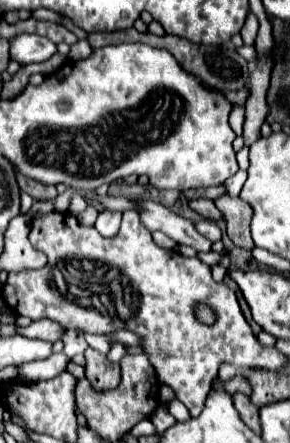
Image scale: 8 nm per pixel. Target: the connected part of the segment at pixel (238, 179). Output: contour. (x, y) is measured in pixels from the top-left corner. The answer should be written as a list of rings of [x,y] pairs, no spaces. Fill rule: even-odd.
[[[239,170],[237,174],[235,174],[235,176],[231,176],[231,178],[229,178],[229,182],[227,182],[227,184],[223,184],[223,186],[225,186],[225,190],[227,190],[227,194],[229,194],[229,196],[238,197],[246,180],[247,171]]]

